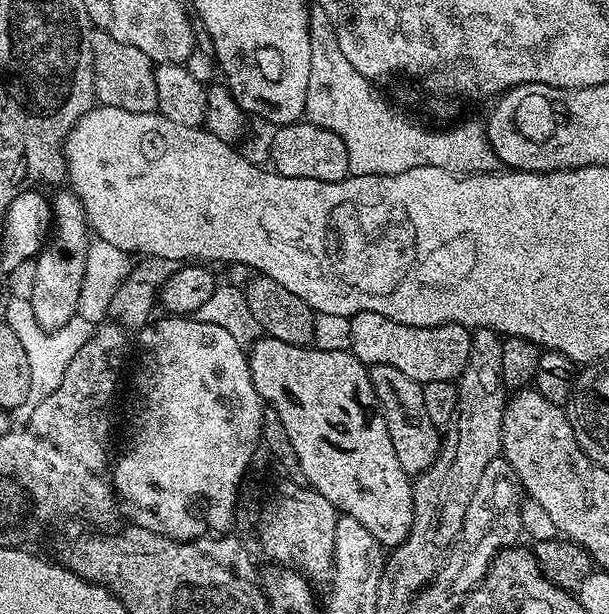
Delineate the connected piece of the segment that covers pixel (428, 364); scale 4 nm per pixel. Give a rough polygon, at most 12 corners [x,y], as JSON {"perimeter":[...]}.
{"perimeter":[[376,312],[350,317],[362,364],[425,385],[458,381],[472,333],[418,328]]}

